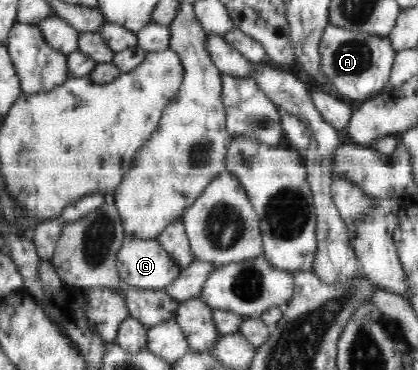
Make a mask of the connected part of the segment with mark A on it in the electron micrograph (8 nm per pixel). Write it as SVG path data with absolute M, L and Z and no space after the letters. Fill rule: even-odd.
M332 23L327 24L319 46L321 72L325 78L331 78L333 88L339 90L341 96L351 100L373 98L379 90L386 90L390 80L392 65L396 52L392 48L390 36L372 37L361 31L336 29Z

